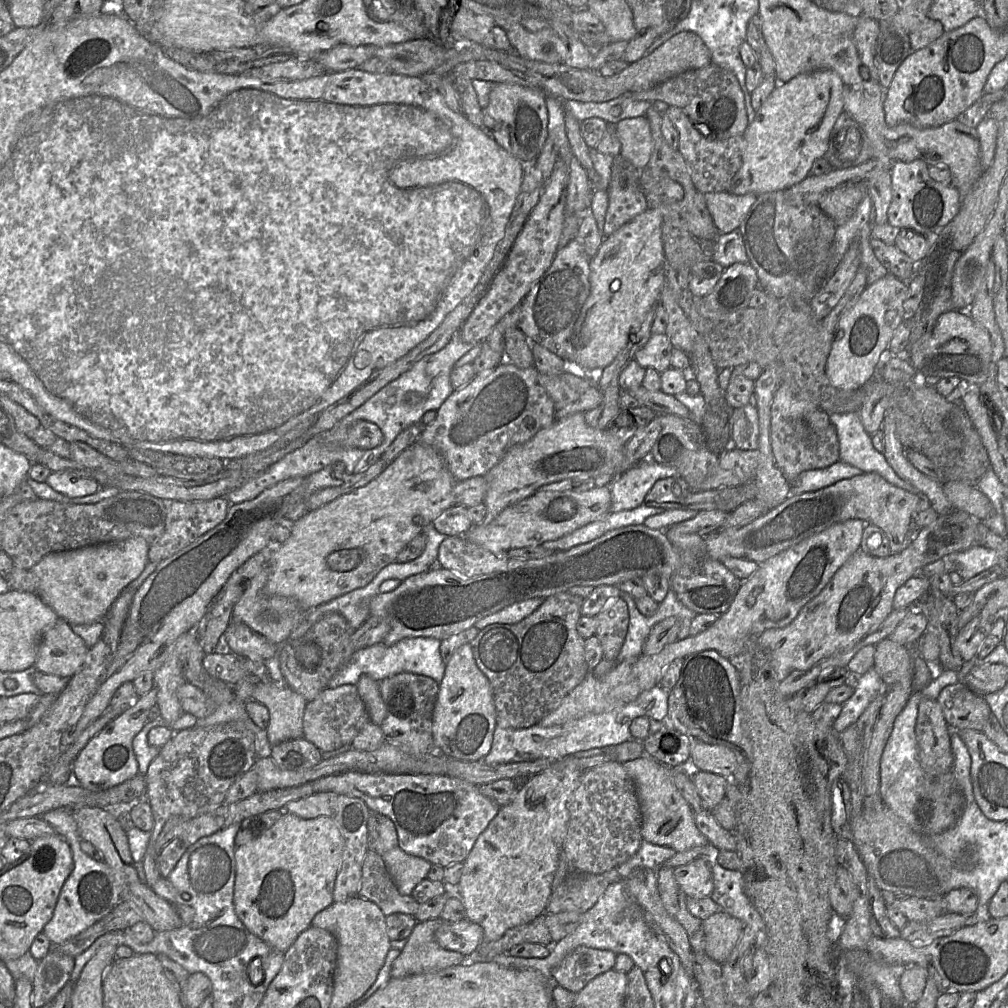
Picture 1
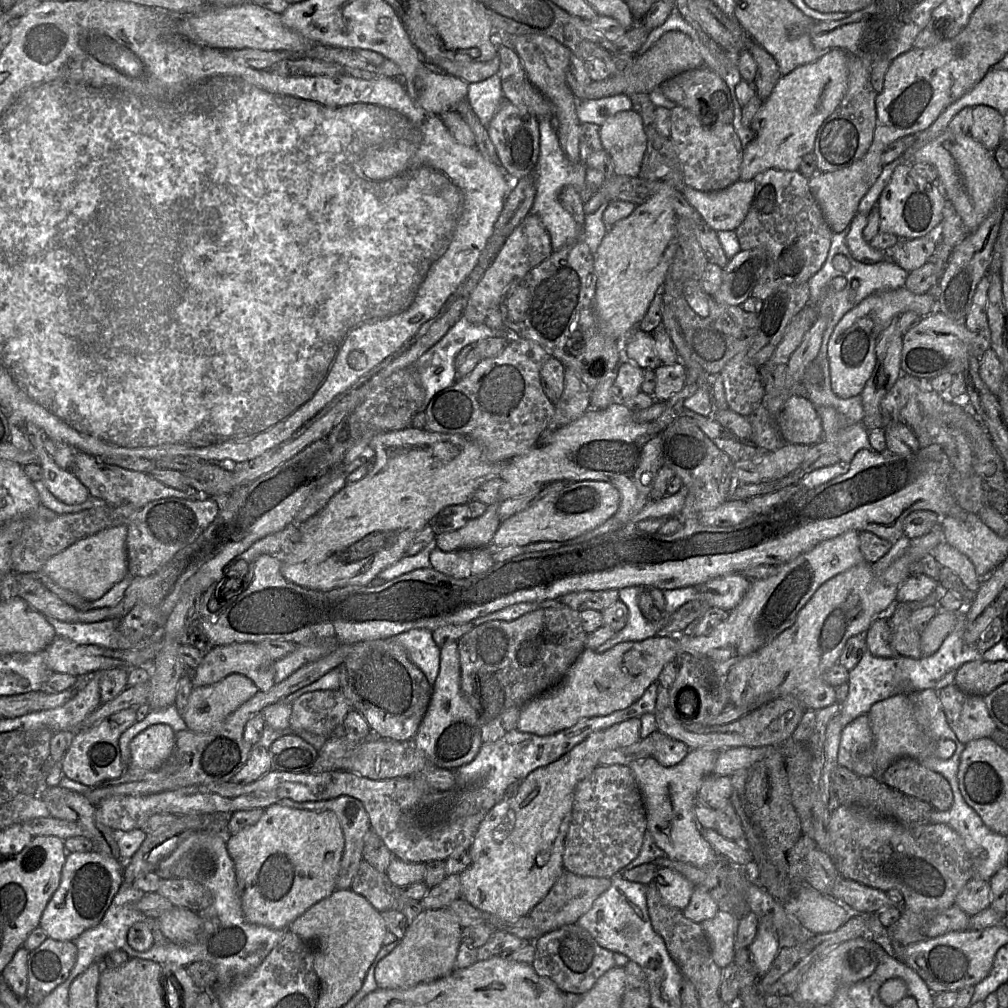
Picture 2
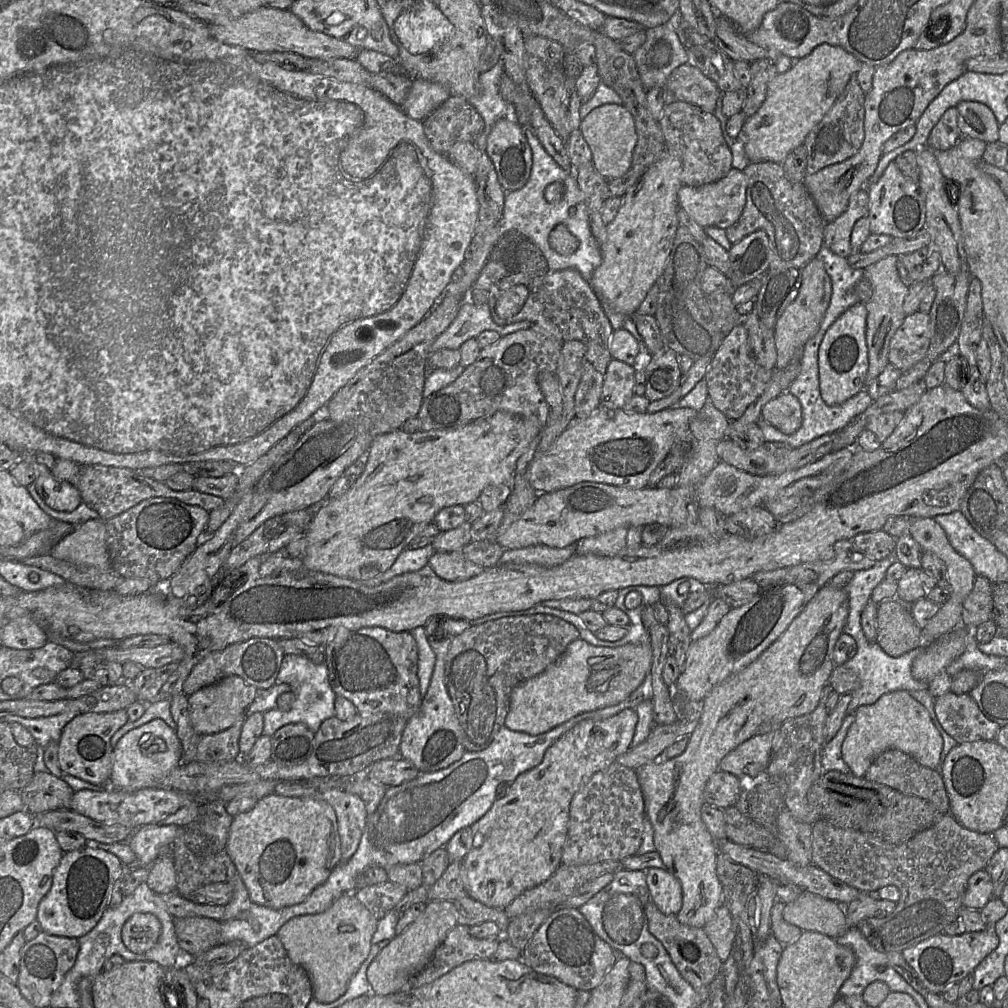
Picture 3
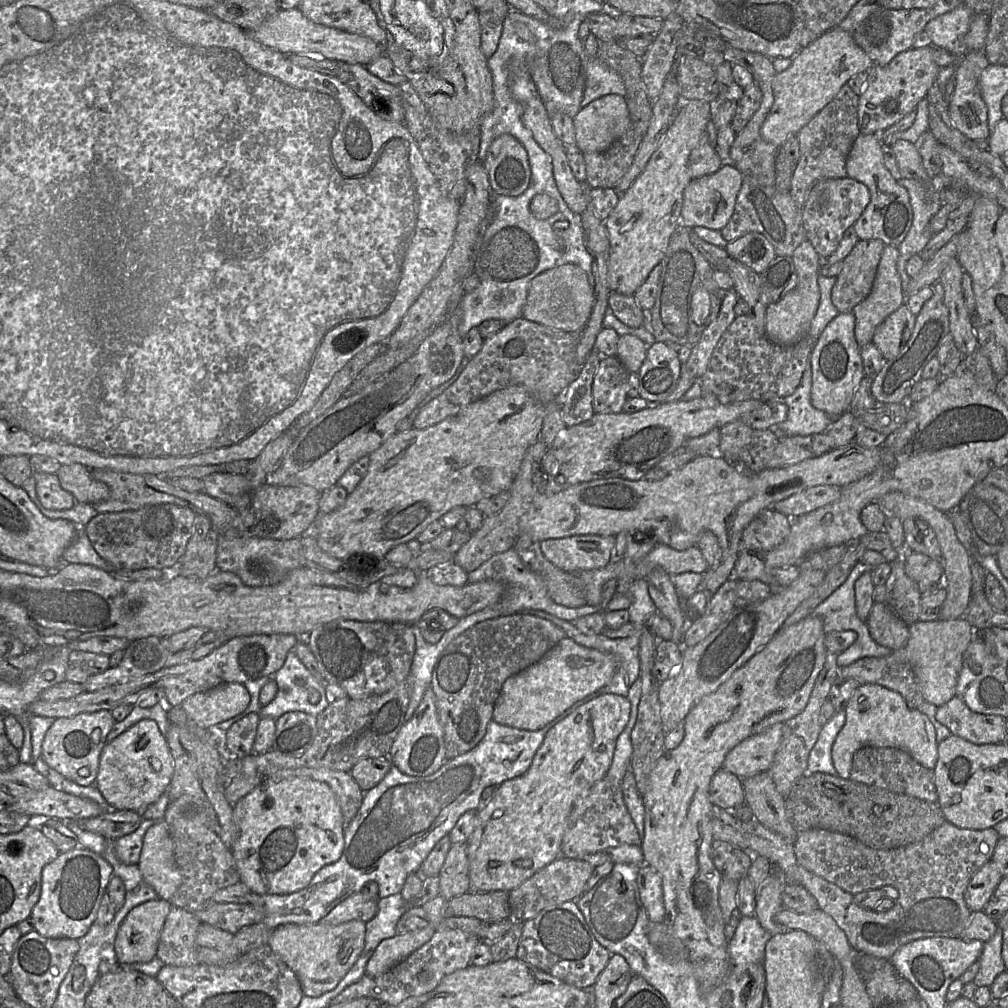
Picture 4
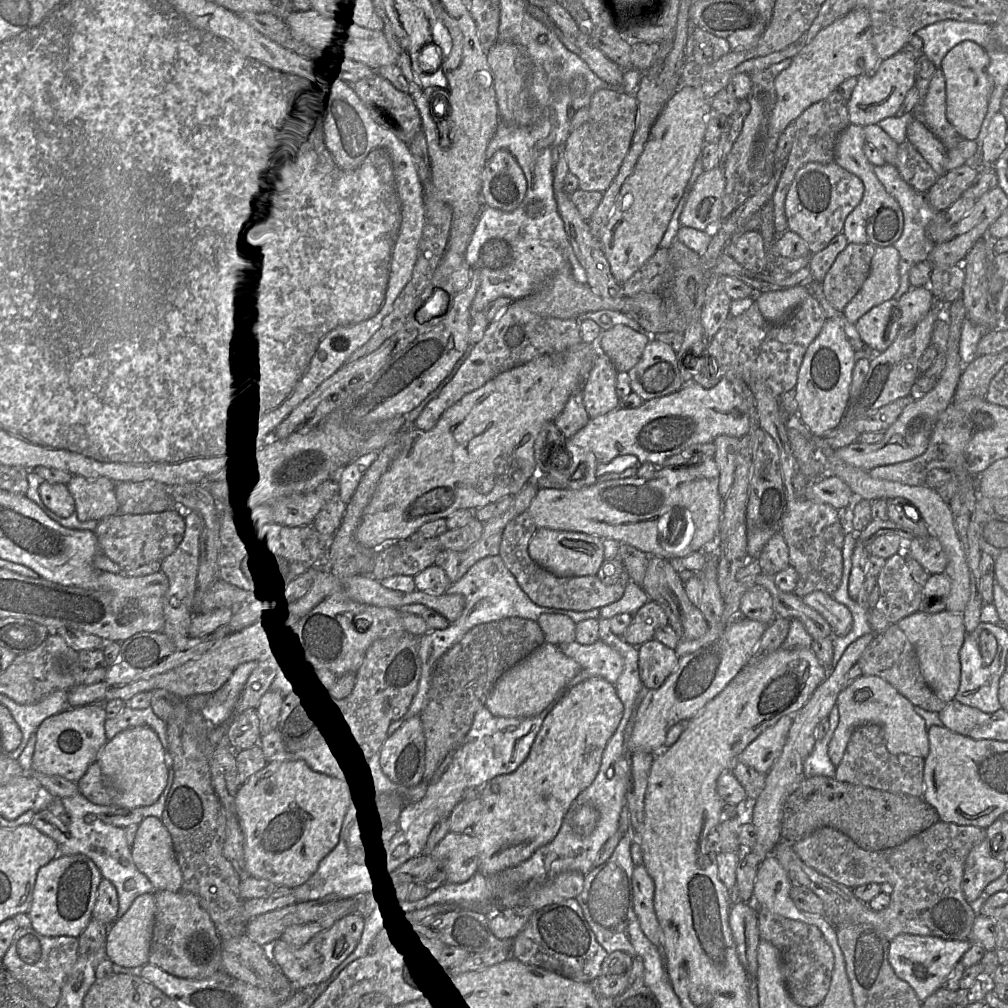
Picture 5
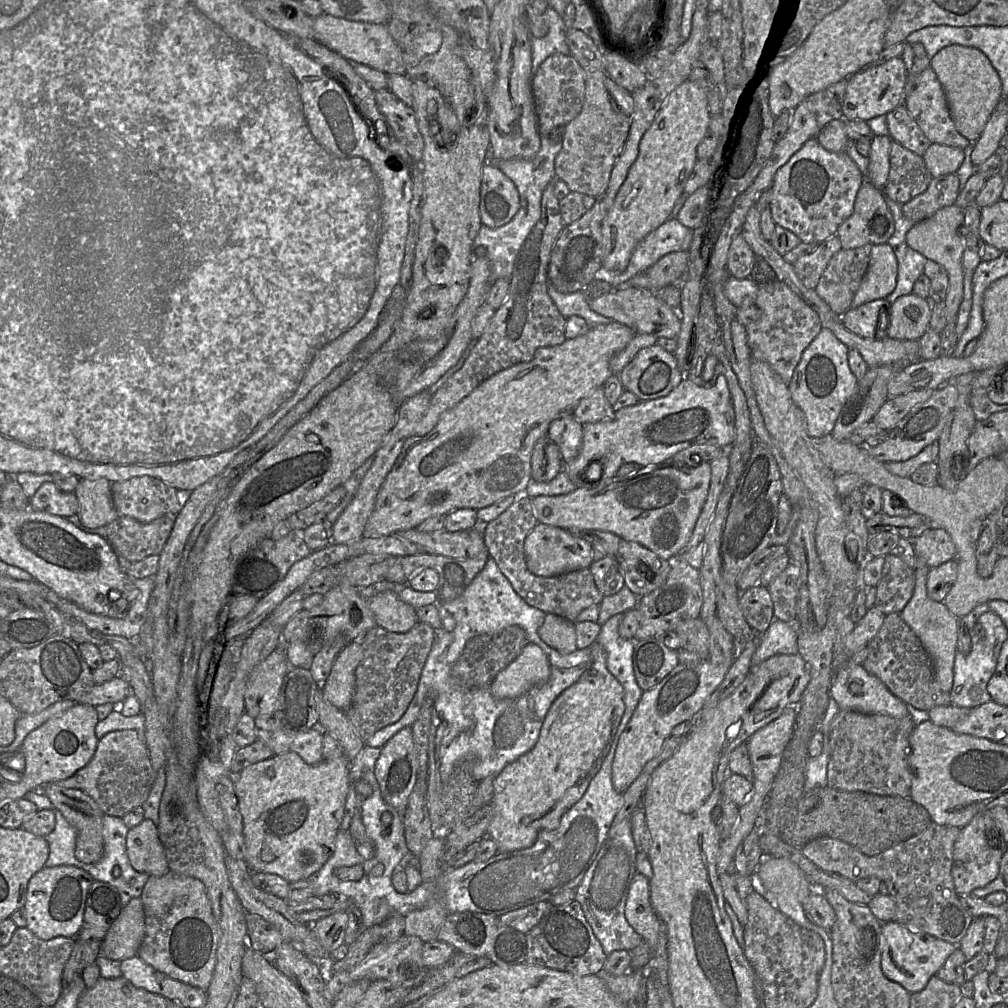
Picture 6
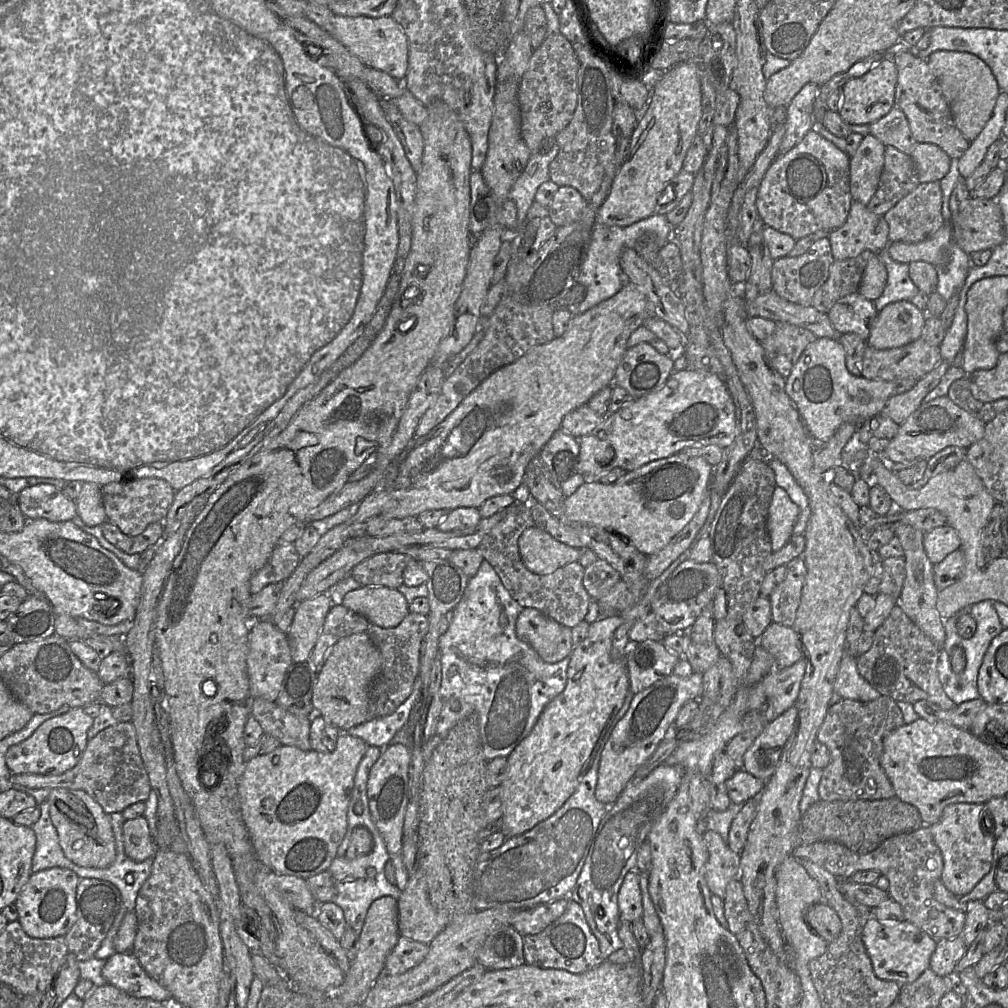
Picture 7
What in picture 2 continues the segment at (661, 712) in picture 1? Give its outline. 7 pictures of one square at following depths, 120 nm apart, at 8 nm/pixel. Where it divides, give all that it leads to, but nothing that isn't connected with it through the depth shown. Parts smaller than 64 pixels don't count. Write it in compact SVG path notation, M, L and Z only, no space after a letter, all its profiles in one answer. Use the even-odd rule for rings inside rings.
M658 682L652 683L643 695L629 707L606 716L583 718L572 727L553 734L538 736L515 729L507 732L495 742L482 744L477 756L470 763L454 770L454 789L457 790L458 794L448 800L467 801L478 808L478 813L487 813L504 799L504 791L509 784L515 780L524 779L537 768L558 760L591 733L605 730L631 718L640 718L646 713L653 713L657 699L657 688Z

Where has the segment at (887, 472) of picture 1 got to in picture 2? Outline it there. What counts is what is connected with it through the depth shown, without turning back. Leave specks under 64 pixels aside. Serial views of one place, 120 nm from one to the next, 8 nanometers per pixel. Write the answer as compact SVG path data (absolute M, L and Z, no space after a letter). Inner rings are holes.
M817 406L815 410L822 421L824 440L836 447L840 464L848 466L861 449L874 451L869 443L869 431L862 422L848 425L832 407Z

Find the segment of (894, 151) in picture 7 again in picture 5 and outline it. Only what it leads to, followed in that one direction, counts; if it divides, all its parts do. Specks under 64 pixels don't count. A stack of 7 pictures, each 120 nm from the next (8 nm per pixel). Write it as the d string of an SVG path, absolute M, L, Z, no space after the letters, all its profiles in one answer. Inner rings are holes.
M907 140L898 146L895 167L901 177L921 193L926 193L938 178L932 166Z

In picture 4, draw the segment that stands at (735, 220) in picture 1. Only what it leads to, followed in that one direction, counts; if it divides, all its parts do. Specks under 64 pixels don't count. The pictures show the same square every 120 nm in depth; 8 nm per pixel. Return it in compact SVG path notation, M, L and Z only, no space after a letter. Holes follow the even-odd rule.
M722 165L713 174L692 179L683 191L680 221L689 229L701 226L720 231L734 212L741 184L742 175L732 165Z

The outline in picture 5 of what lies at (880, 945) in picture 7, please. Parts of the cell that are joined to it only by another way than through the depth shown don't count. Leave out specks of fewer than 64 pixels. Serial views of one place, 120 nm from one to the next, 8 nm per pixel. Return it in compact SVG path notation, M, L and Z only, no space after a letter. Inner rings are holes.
M900 934L889 942L888 961L896 976L907 982L920 1002L943 986L955 965L971 947L969 940L946 940L936 936Z

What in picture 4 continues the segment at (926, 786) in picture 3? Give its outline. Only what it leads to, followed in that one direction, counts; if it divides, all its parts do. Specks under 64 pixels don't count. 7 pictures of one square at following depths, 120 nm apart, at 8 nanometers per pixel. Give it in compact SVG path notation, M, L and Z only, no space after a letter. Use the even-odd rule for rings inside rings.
M873 746L860 748L853 755L849 779L931 803L938 801L933 770L925 768L906 751L897 748Z

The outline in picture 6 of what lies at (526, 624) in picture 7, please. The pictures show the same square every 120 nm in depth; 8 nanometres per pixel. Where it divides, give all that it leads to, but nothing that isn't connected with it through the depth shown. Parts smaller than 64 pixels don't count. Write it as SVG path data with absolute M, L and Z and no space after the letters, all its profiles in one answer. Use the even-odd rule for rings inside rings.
M546 613L538 628L538 636L560 654L570 654L577 649L575 623L555 614Z

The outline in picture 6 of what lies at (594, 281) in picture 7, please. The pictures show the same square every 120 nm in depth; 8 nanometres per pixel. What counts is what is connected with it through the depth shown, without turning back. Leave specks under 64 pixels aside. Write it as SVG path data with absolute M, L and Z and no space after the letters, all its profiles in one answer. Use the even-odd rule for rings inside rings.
M668 217L637 244L624 271L614 272L601 266L594 279L603 280L613 288L623 287L629 279L646 270L663 255L682 250L686 234L685 226Z

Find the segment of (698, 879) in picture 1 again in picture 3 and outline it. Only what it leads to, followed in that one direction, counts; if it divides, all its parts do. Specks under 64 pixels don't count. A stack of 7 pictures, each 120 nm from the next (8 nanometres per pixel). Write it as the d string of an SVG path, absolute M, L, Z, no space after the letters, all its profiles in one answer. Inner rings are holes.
M652 867L646 870L650 900L665 915L676 915L682 907L680 881L667 869Z

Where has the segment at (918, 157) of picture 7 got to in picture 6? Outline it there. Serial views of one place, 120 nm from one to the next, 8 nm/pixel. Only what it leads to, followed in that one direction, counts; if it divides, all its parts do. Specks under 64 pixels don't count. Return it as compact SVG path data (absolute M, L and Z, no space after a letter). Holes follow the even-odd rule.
M932 143L922 156L933 178L955 173L965 158L964 149Z

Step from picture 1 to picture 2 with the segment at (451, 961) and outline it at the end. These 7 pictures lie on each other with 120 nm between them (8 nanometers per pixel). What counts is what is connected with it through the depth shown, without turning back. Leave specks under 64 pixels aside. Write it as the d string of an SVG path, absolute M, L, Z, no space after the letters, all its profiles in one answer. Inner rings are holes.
M449 907L423 909L408 925L396 947L377 964L374 974L378 988L406 989L449 974L455 969L461 929Z

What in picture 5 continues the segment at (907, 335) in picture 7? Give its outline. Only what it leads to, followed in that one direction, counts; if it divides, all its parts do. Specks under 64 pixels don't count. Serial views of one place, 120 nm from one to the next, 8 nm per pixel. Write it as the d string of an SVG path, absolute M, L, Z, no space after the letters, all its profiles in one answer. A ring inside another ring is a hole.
M911 287L898 301L901 311L901 327L907 327L920 321L933 307L934 297L928 287Z

